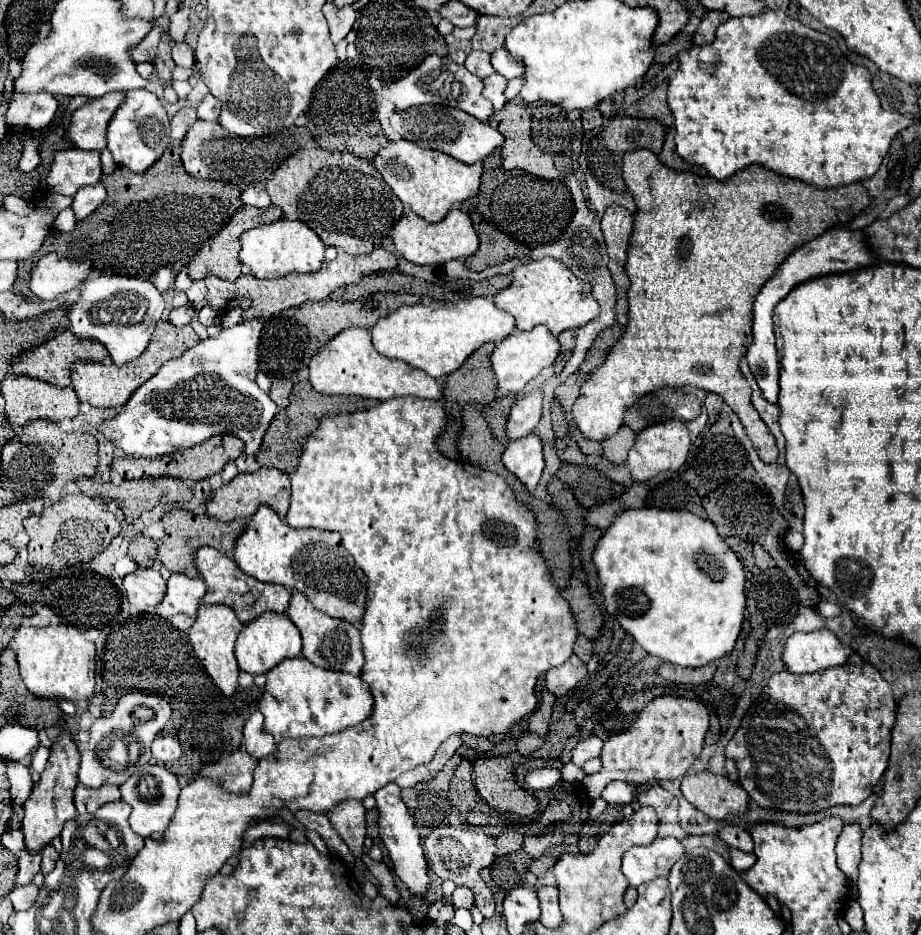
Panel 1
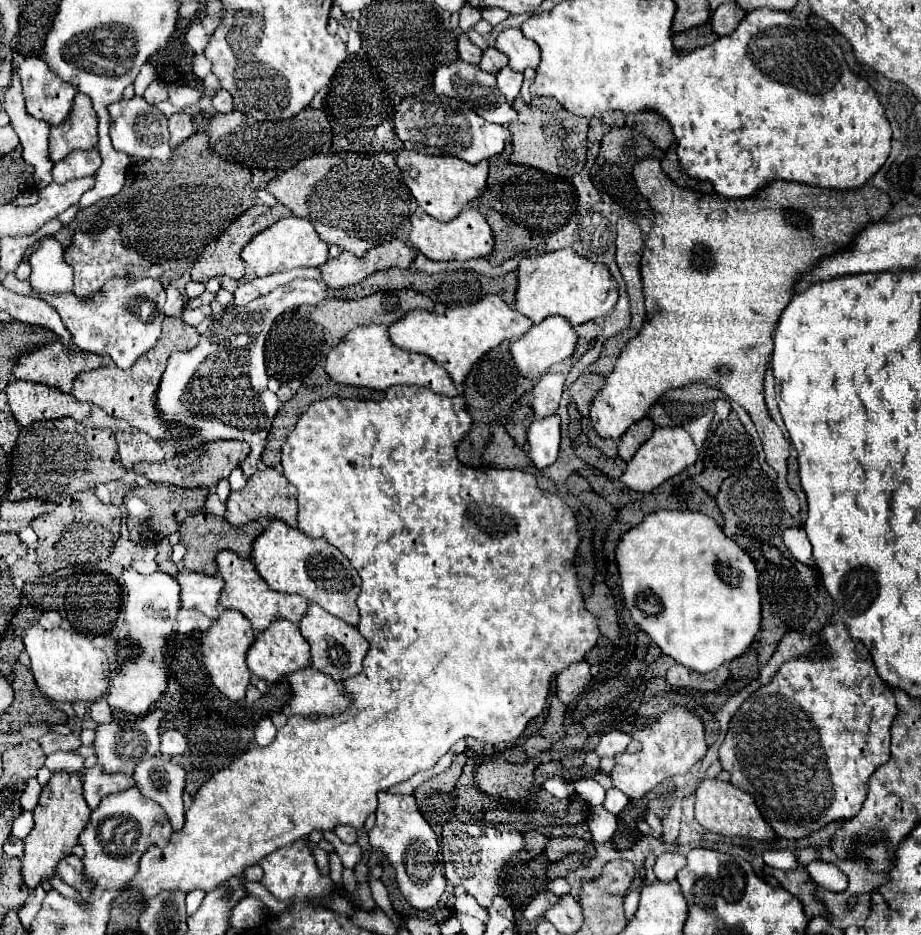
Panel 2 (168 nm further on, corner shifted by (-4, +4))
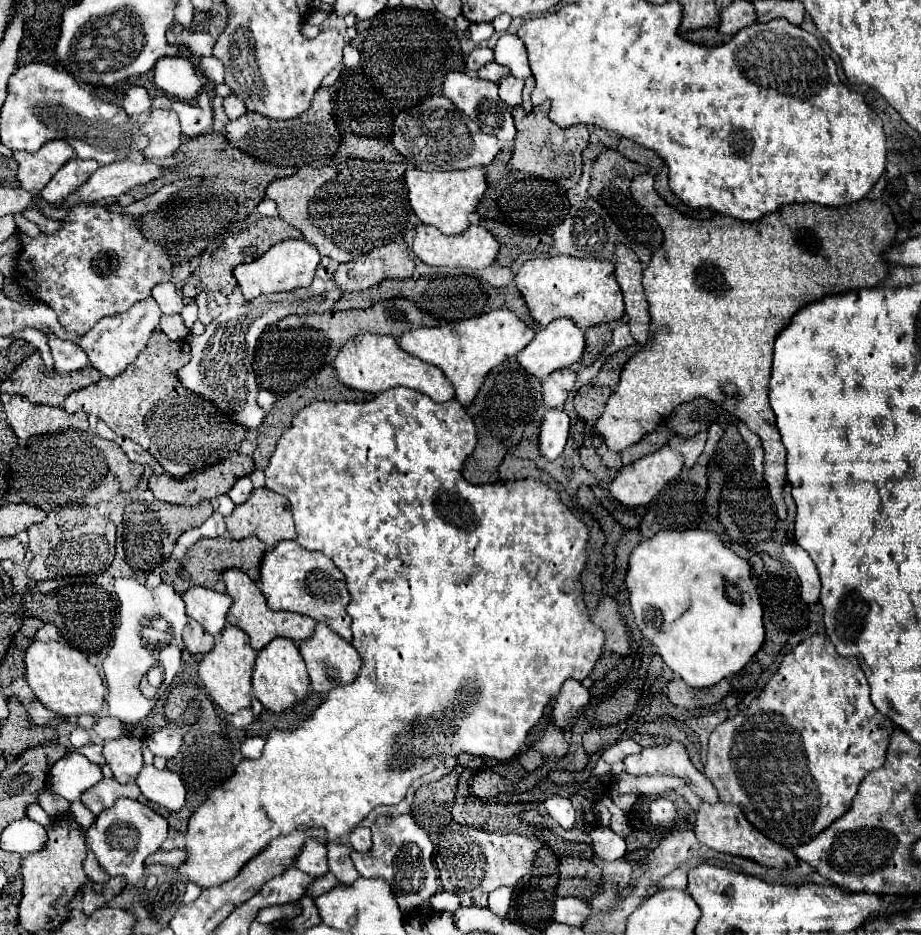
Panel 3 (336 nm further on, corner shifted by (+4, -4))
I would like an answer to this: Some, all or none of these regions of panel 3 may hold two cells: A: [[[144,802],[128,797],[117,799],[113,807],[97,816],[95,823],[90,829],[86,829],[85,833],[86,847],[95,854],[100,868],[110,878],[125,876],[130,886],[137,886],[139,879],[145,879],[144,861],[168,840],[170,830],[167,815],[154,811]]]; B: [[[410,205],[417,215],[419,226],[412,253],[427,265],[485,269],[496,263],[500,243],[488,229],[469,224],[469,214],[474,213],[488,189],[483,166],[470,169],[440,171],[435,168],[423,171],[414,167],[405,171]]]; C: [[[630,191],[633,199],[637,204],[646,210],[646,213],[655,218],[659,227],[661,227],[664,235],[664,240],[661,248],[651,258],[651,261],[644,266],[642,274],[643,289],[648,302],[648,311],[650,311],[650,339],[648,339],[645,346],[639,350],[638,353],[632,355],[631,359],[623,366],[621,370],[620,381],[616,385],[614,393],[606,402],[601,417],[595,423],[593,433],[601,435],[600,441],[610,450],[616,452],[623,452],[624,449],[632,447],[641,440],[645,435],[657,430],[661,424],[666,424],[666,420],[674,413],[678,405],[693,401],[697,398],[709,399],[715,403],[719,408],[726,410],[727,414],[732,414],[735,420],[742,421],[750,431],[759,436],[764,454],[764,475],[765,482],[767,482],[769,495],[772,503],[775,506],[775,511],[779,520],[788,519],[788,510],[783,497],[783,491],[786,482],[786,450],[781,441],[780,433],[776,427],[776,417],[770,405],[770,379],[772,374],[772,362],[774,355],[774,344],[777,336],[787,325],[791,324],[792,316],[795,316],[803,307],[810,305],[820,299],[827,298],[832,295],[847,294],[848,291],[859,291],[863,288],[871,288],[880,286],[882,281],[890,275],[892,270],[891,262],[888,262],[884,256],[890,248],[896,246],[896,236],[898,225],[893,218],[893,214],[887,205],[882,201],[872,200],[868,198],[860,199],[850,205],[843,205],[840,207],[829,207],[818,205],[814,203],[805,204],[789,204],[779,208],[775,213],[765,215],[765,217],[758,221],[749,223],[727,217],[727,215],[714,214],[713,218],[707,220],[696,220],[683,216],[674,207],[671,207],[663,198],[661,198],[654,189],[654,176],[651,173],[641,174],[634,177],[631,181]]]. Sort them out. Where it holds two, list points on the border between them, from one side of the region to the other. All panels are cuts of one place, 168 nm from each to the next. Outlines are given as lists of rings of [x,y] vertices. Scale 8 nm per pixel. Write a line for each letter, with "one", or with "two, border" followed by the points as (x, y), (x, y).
A: one
B: two, border (419, 223), (435, 226), (447, 235), (458, 234), (470, 226)
C: one

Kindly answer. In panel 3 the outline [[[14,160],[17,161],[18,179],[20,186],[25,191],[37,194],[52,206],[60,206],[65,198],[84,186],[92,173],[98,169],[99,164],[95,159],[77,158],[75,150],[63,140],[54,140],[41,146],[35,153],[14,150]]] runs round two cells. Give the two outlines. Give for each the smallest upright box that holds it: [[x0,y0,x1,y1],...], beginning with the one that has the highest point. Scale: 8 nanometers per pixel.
[[14,140,76,195],[40,159,99,206]]

